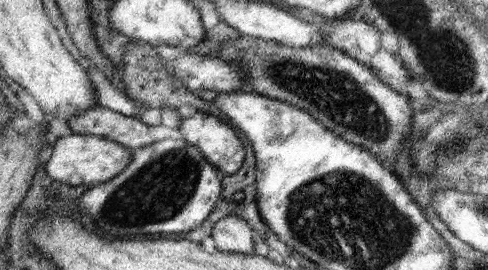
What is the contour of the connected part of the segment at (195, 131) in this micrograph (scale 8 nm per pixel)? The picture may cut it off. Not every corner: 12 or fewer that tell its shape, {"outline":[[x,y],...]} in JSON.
{"outline":[[197,111],[179,129],[207,162],[227,176],[245,162],[227,123]]}

